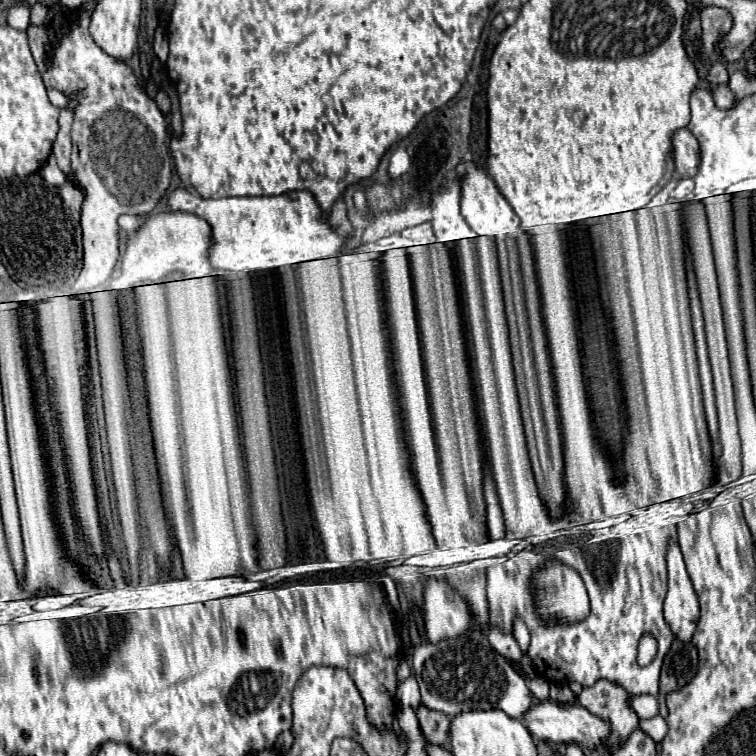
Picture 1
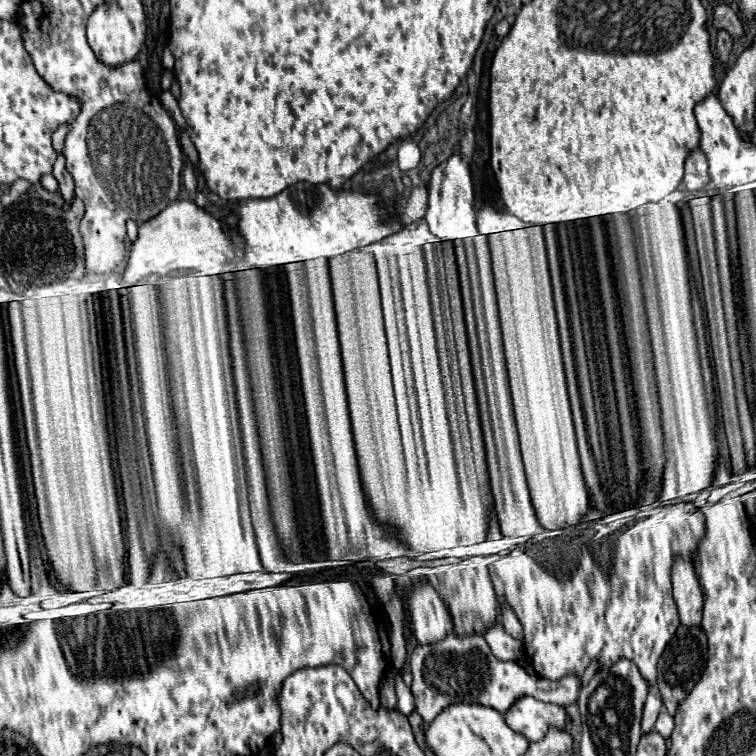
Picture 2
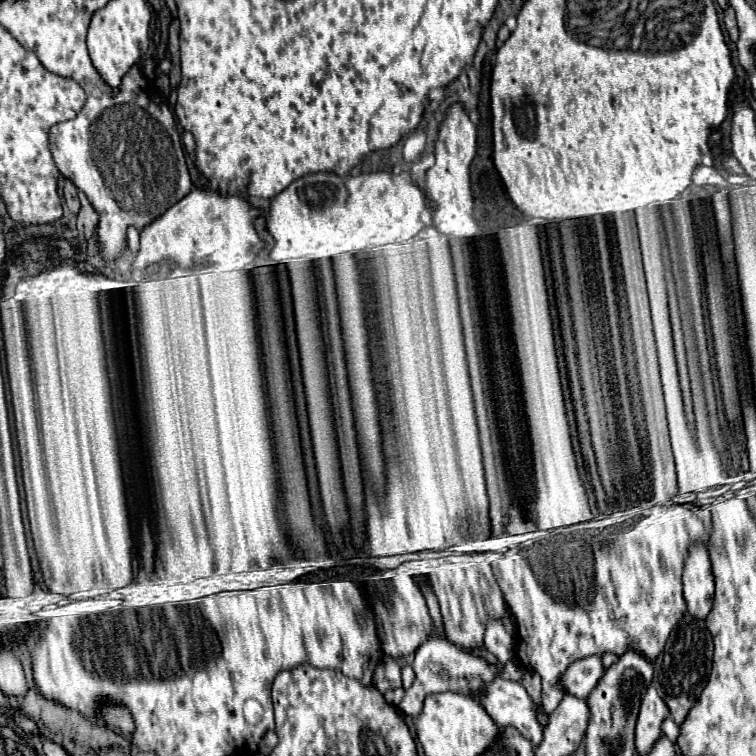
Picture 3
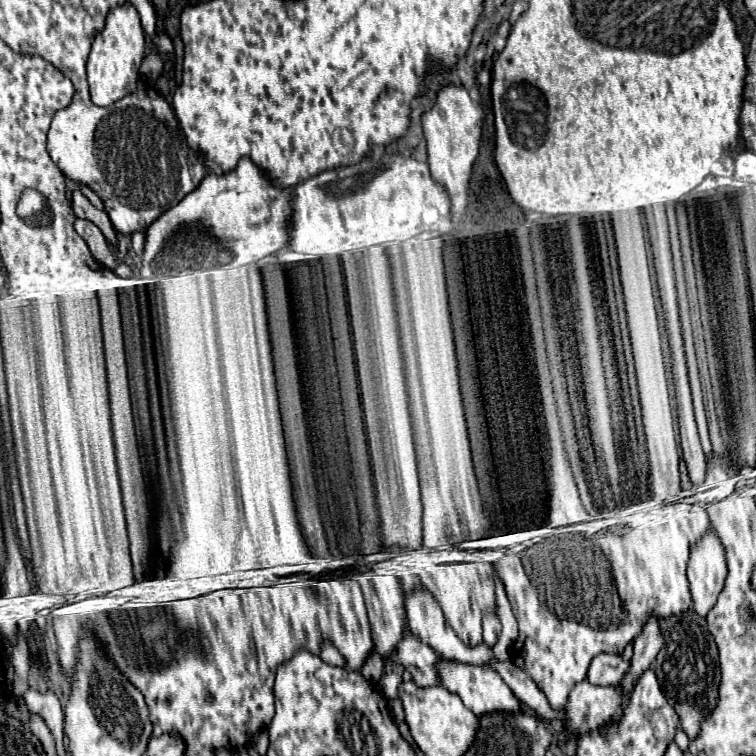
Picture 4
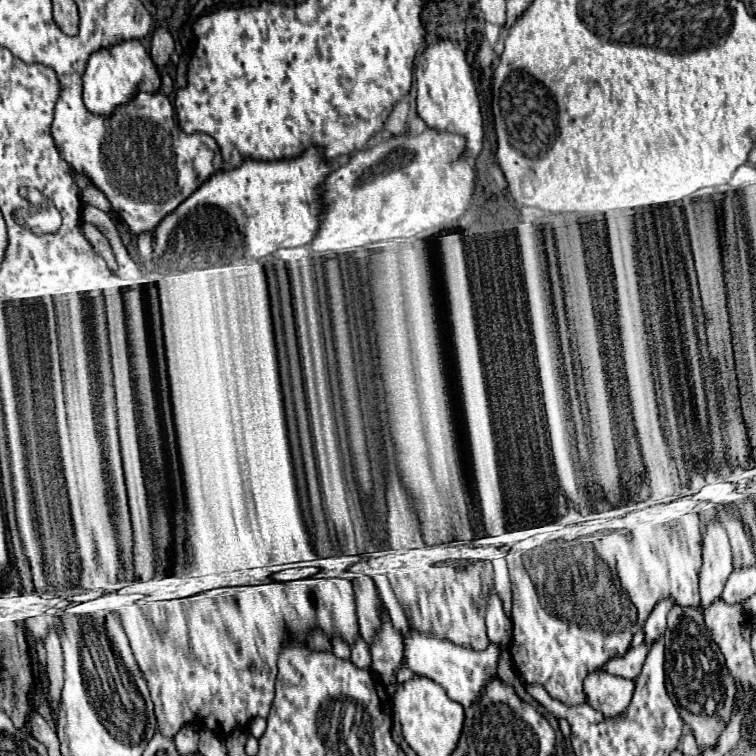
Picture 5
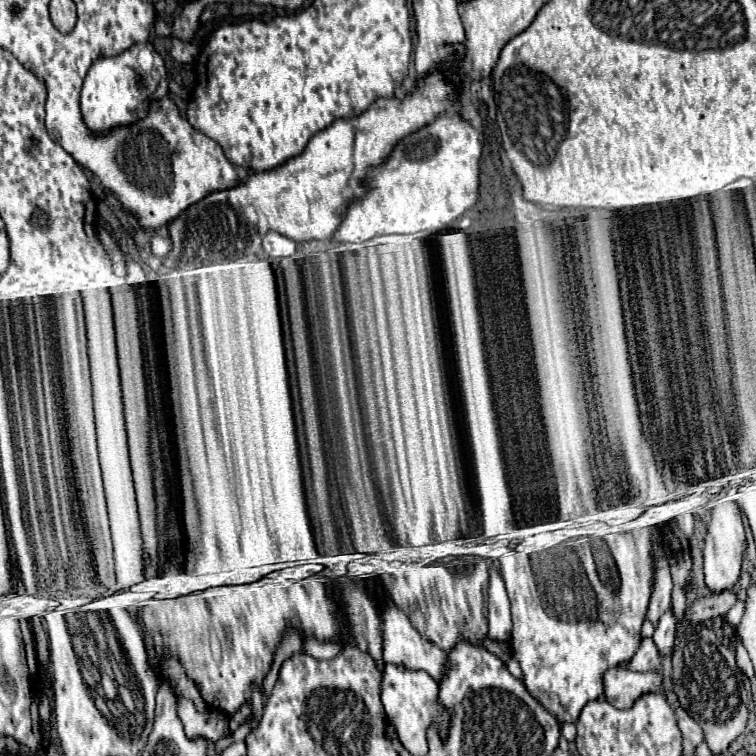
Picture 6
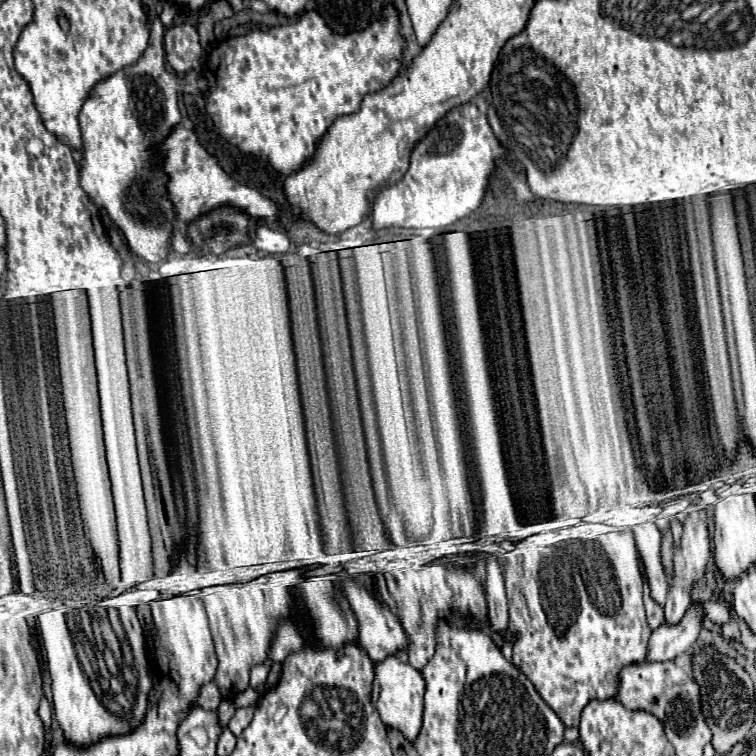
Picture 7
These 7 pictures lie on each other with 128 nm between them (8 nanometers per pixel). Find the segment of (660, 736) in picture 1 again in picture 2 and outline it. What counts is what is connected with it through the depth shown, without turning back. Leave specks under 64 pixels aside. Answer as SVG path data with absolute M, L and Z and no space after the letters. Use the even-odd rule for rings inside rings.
M662 710L656 720L656 732L660 732L664 738L668 738L672 734L672 730L674 730L674 718L666 710Z

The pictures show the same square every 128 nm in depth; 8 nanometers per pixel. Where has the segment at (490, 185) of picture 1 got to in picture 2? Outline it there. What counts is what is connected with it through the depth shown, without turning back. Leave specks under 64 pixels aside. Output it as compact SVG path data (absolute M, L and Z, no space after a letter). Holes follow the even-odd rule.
M482 206L478 212L478 232L488 236L492 232L504 232L504 230L516 230L516 228L524 228L526 224L522 220L518 220L516 216L508 214L508 212L498 212L492 206Z

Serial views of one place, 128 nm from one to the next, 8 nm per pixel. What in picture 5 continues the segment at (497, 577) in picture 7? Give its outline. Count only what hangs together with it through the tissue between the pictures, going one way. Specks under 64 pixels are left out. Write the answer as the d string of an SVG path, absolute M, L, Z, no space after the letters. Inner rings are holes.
M490 590L490 600L488 600L488 610L486 610L486 628L488 628L488 638L492 644L506 646L512 640L512 622L504 612L502 600L496 594L496 590Z

